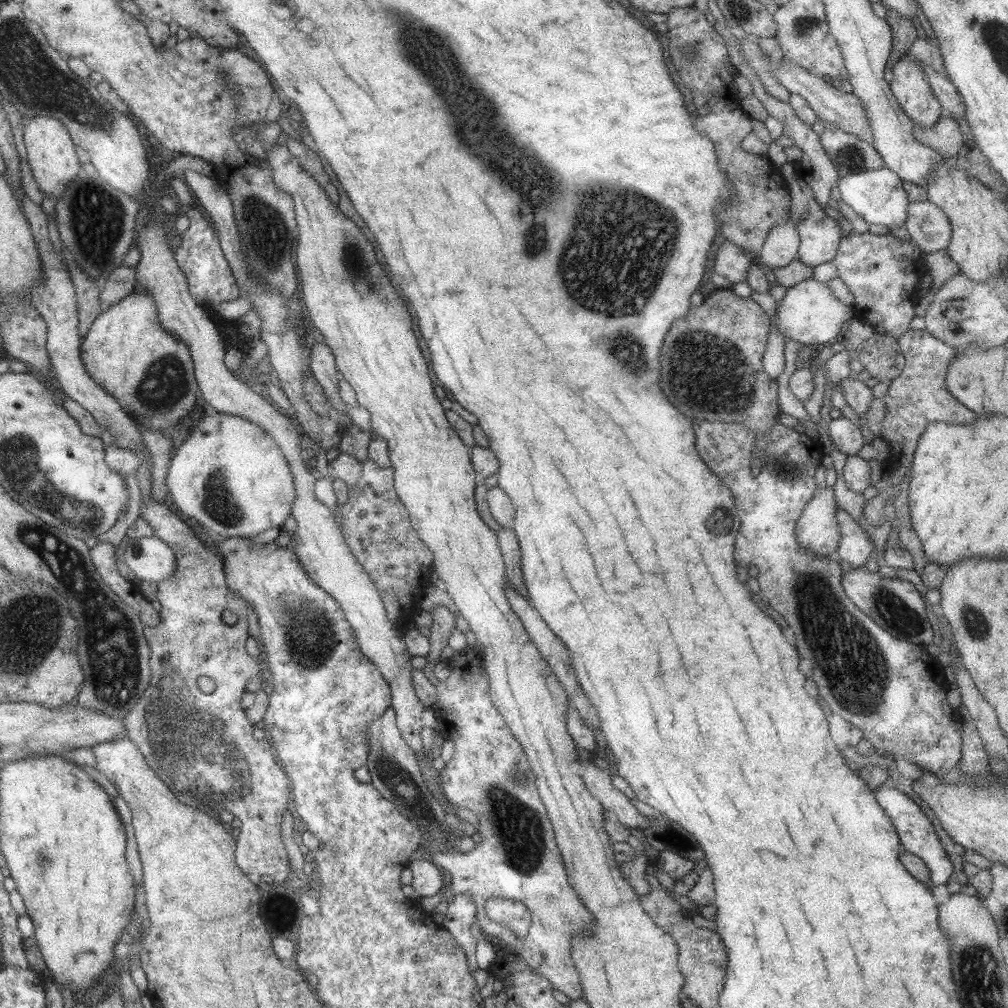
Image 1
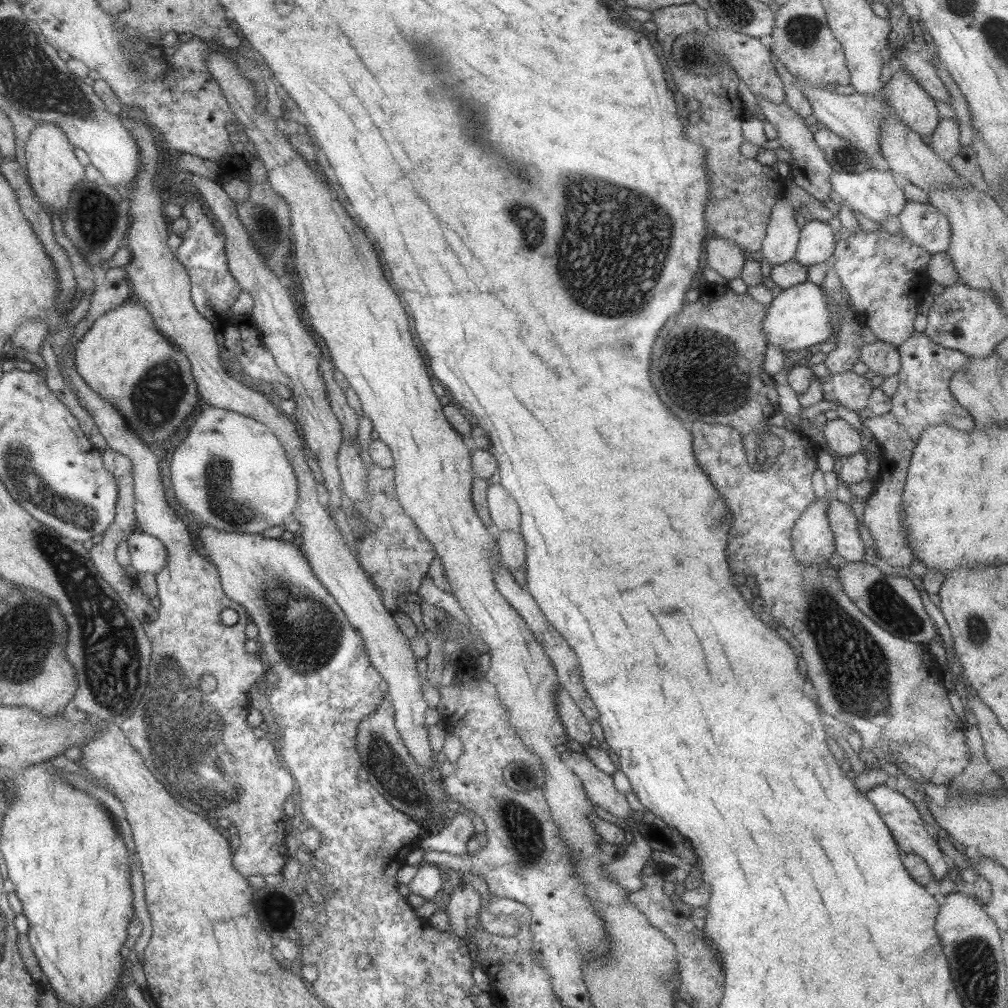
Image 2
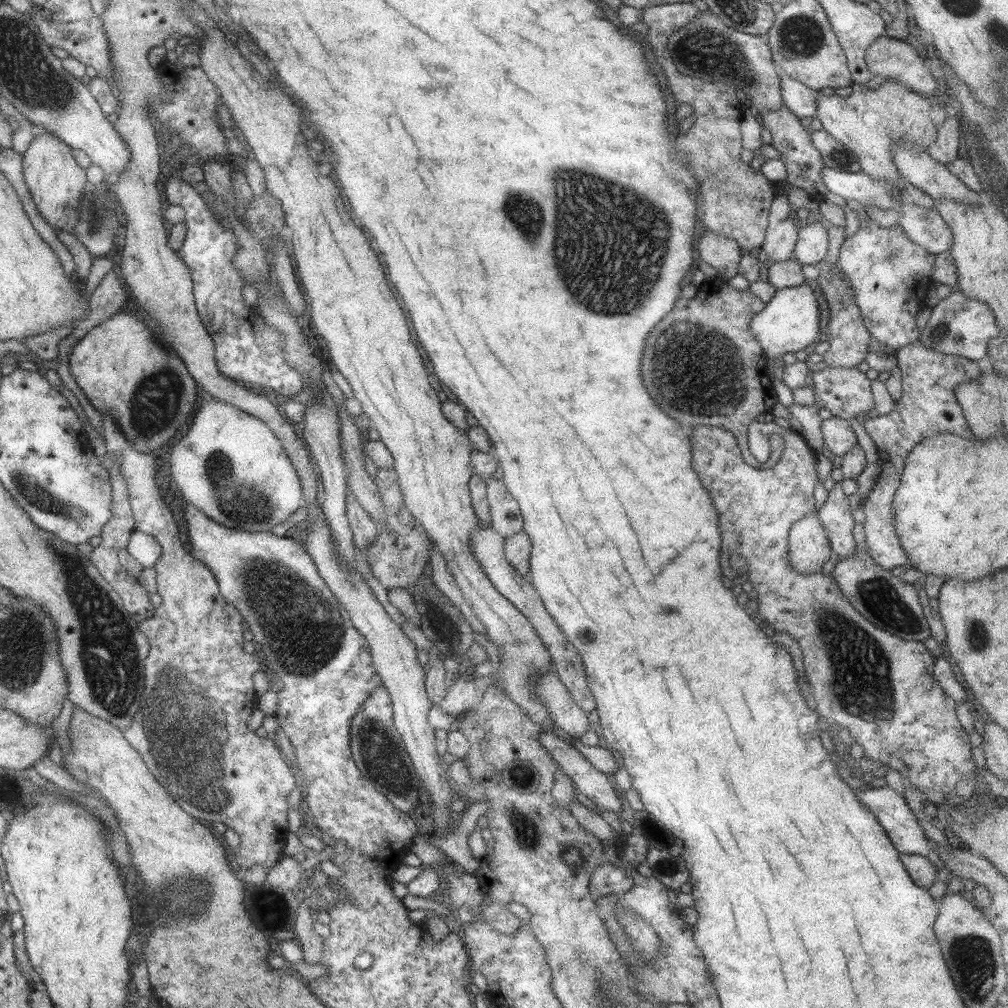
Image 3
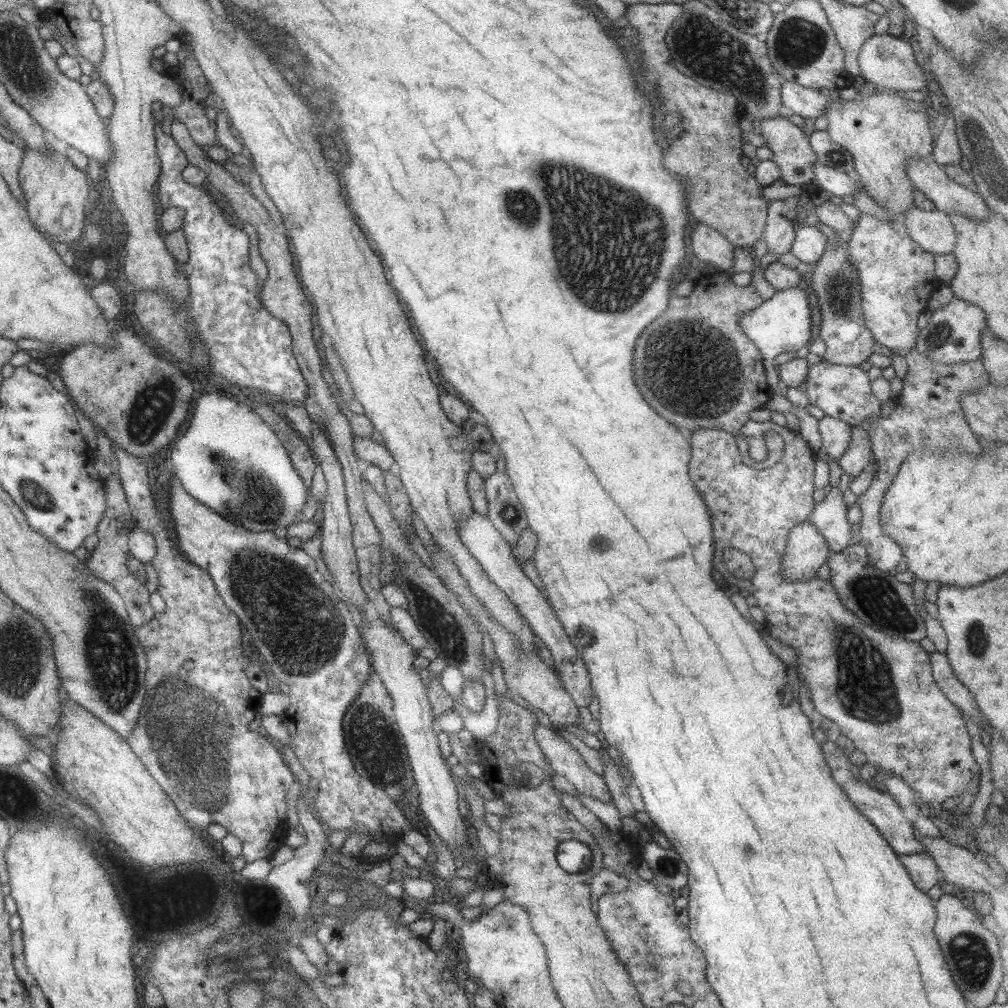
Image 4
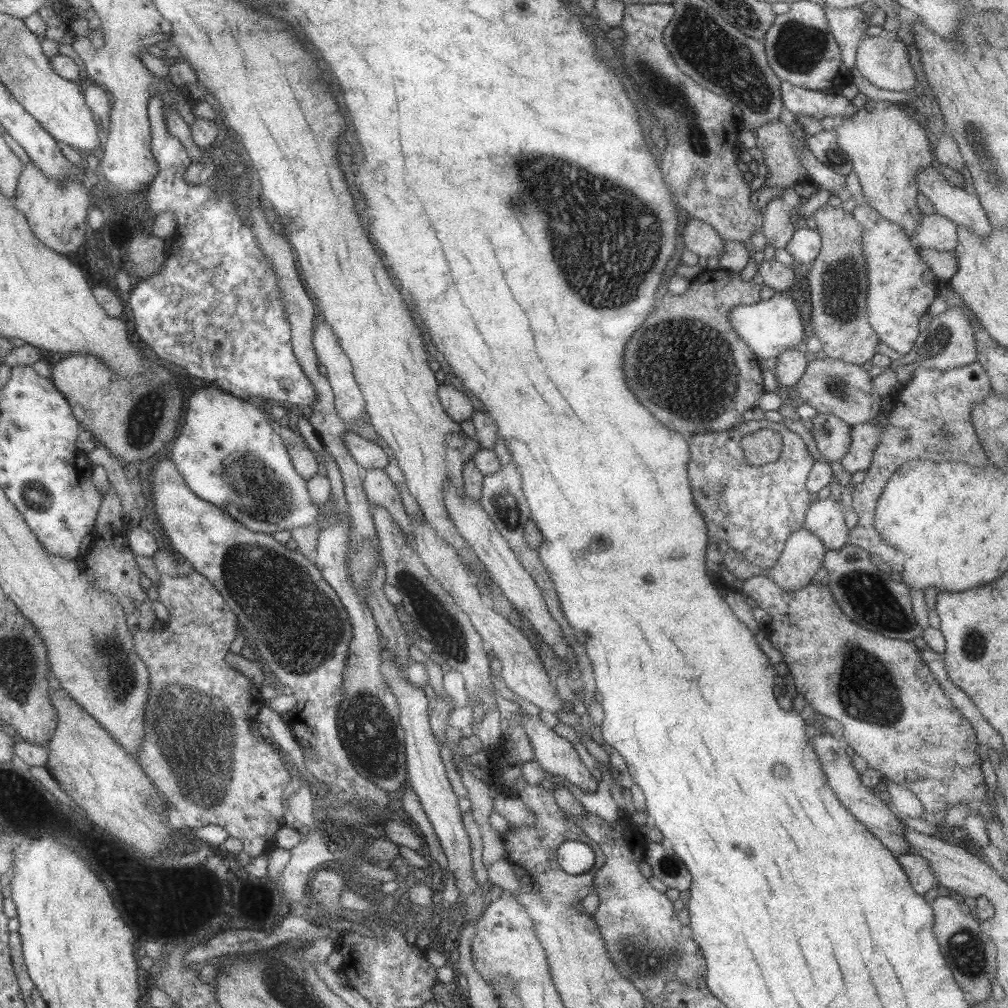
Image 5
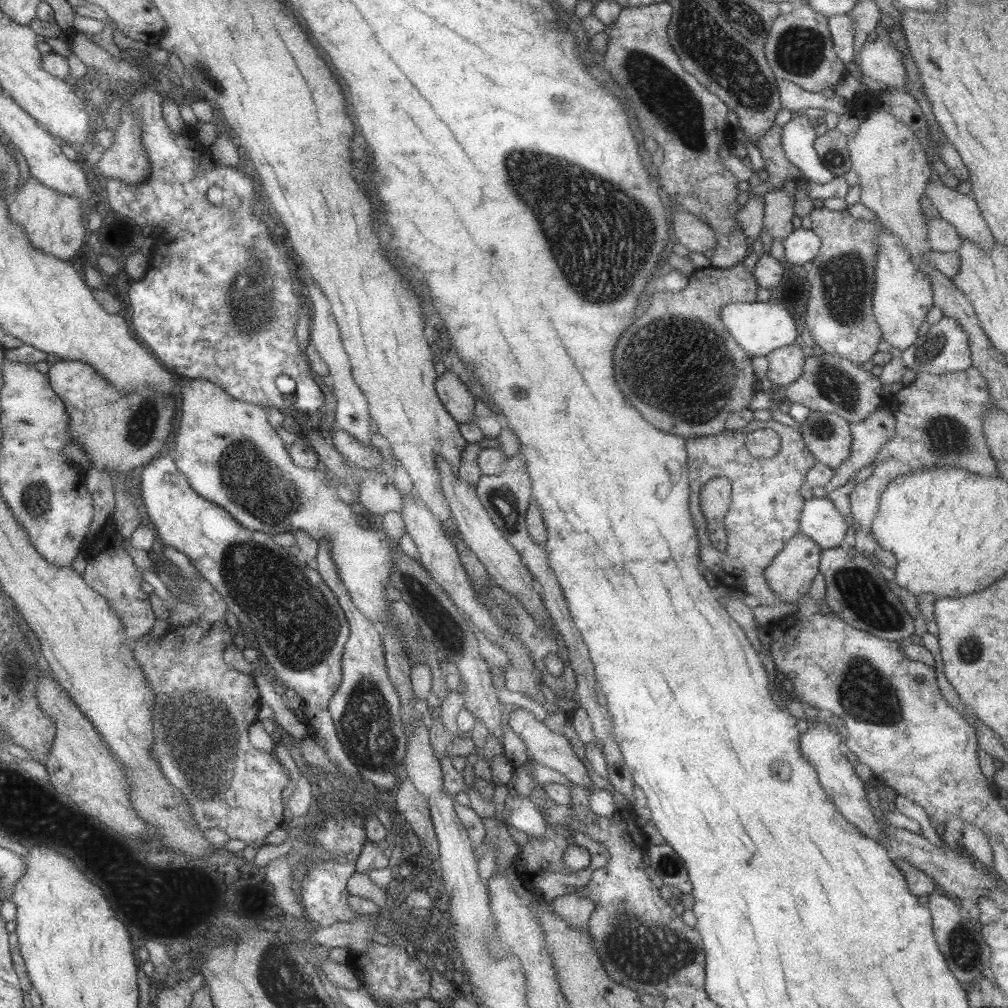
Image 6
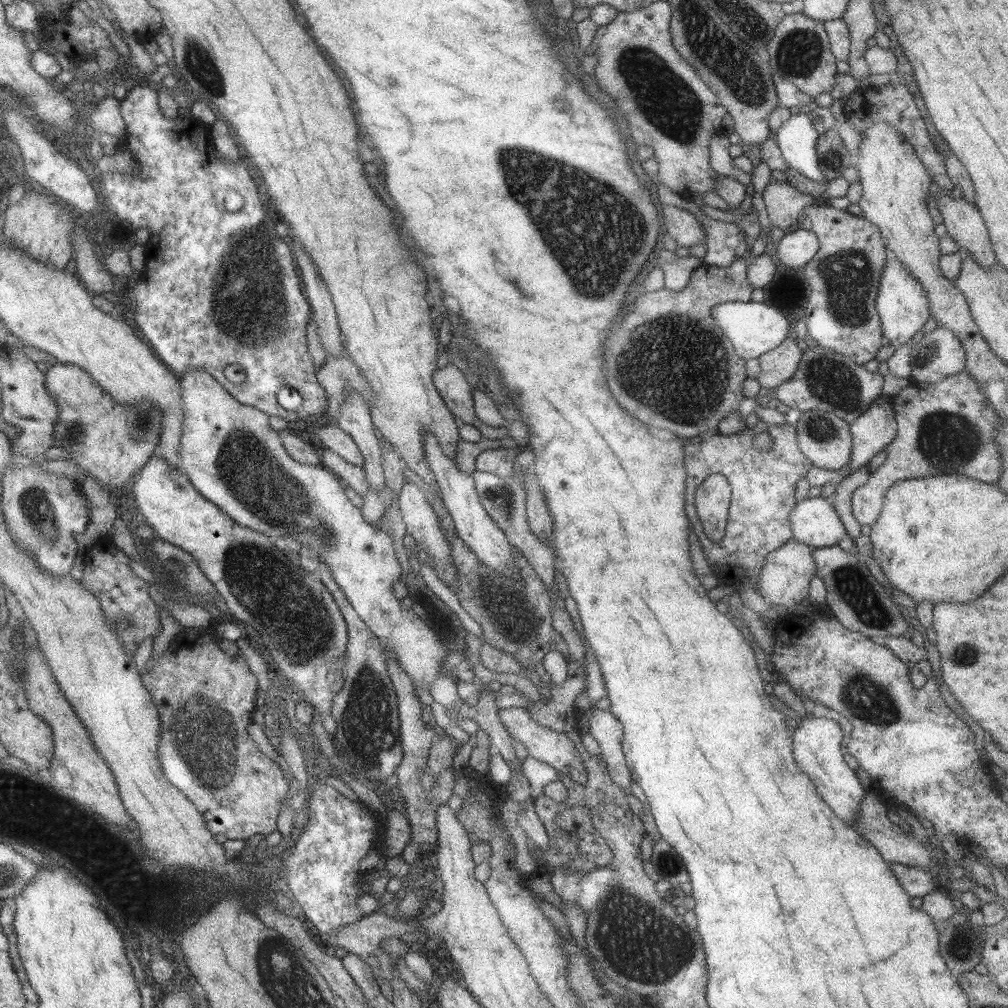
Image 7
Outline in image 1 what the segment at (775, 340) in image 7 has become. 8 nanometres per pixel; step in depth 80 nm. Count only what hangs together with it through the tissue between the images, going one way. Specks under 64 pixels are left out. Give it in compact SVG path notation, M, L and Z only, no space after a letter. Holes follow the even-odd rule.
M812 278L794 284L786 290L775 309L775 324L777 331L784 340L799 342L805 345L828 345L839 334L843 321L849 321L853 316L853 307L837 301L825 282L817 282Z

